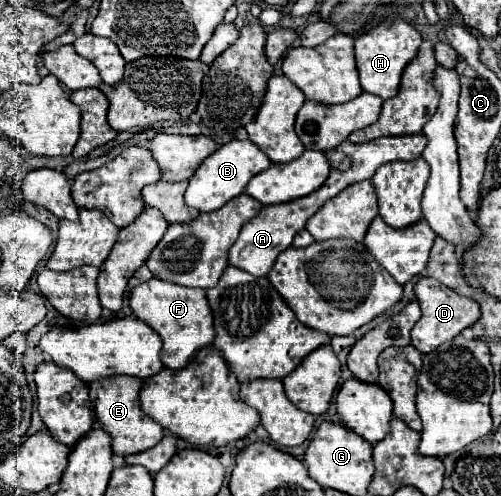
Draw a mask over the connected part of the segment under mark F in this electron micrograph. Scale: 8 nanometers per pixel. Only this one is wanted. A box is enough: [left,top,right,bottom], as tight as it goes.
[130,277,214,369]

